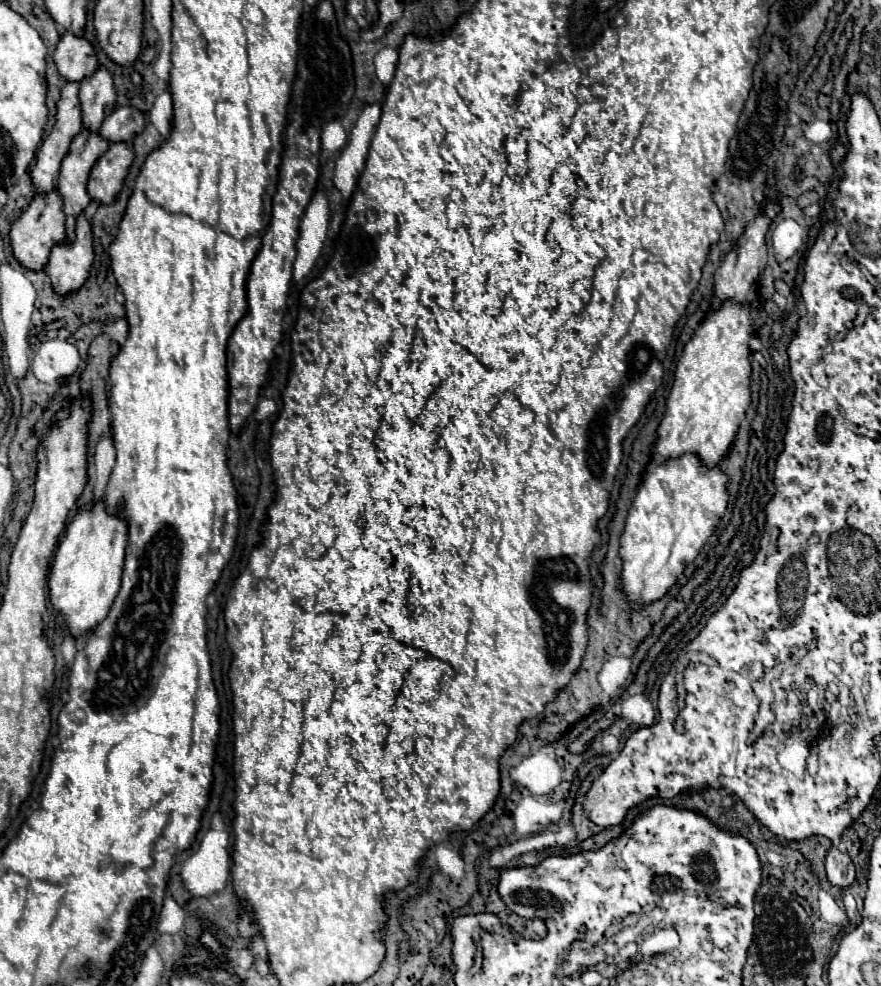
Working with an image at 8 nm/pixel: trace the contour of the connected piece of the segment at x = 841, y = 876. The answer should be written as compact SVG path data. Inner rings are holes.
M832 843L832 849L828 851L824 865L826 865L828 881L832 885L836 885L836 887L850 887L854 883L854 879L856 879L854 863L852 863L852 859L846 853L842 853L838 849L838 843L836 845Z

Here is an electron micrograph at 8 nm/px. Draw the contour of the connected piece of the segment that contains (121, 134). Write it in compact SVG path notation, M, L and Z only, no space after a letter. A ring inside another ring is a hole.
M118 107L110 117L106 117L106 123L102 123L100 135L108 143L130 143L138 133L144 131L144 117L138 109L130 107Z

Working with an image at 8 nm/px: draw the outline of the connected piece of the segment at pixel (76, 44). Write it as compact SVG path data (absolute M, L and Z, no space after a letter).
M70 33L62 35L54 53L54 61L62 79L72 83L80 83L98 69L94 47L84 37L74 39Z

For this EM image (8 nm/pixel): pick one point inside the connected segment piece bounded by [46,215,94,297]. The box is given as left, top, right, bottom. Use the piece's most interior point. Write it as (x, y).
(69, 264)

